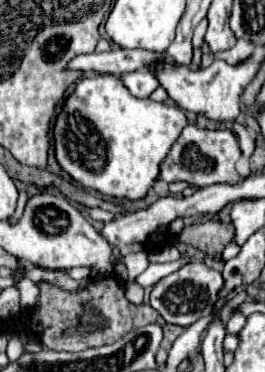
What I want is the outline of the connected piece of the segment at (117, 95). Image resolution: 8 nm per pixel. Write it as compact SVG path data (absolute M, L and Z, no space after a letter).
M89 75L77 83L75 93L57 115L55 155L59 165L85 189L137 201L155 187L161 163L183 125L187 125L187 119L179 107L137 99L119 77Z

